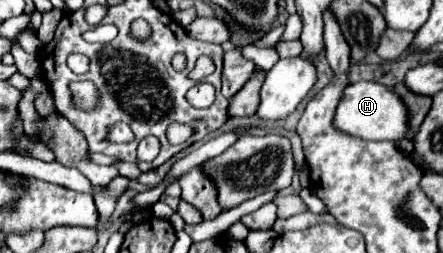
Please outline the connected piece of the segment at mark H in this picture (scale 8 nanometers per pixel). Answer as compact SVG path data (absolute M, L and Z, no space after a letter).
M358 81L344 89L344 97L336 109L336 127L366 141L402 141L410 129L410 117L404 101L392 89L374 81Z

